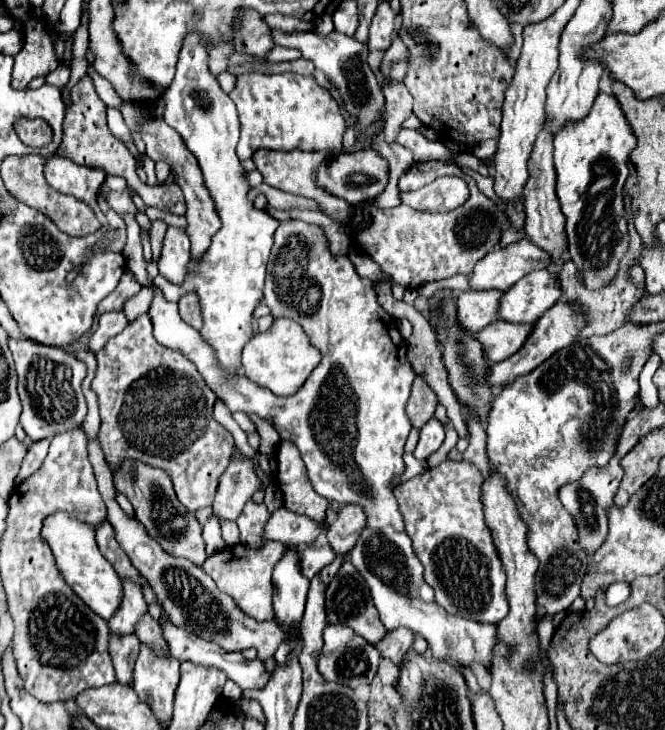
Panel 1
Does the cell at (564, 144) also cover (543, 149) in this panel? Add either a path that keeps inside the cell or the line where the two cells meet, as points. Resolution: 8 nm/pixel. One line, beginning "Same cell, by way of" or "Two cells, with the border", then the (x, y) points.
Two cells, with the border (553, 135), (554, 166), (555, 171), (557, 172), (556, 192), (557, 197), (559, 197), (561, 211), (563, 212), (563, 215), (566, 219), (565, 226)

